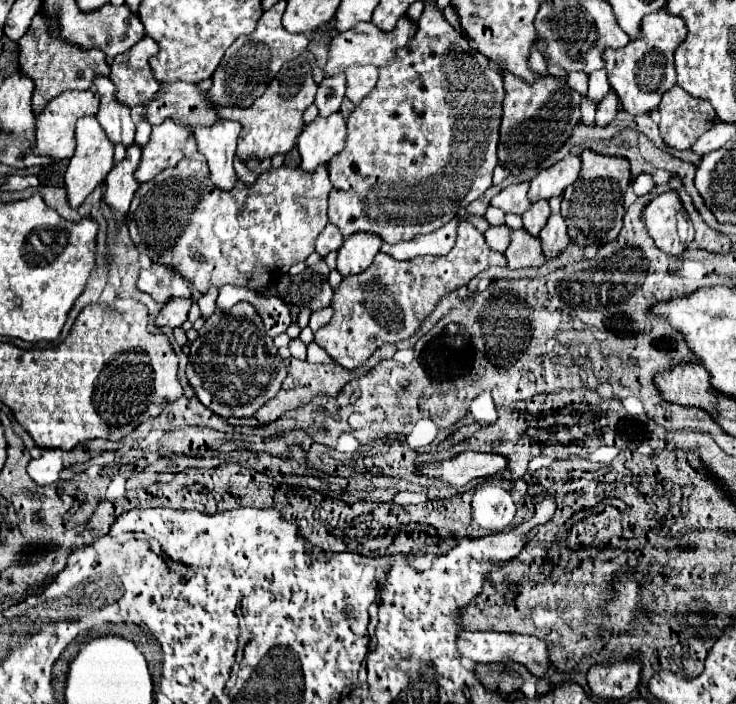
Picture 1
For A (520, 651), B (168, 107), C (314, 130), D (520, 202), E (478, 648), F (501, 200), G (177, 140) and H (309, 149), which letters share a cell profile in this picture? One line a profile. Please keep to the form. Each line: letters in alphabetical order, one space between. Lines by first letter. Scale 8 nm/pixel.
A E
B
C H
D F
G

